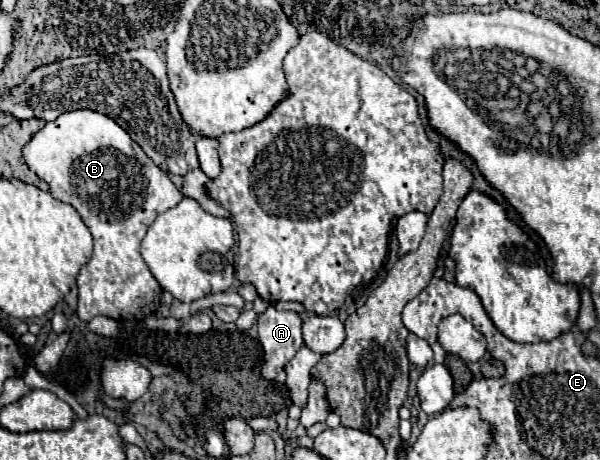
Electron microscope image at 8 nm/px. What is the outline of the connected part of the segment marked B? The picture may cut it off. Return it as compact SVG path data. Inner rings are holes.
M72 110L60 114L54 122L36 132L30 142L22 148L22 156L28 168L50 186L50 194L66 204L72 204L82 216L84 224L94 236L94 254L90 262L78 274L78 318L90 322L94 316L108 316L118 322L144 320L160 308L162 288L148 270L140 256L140 242L148 226L160 212L176 206L184 196L170 182L164 170L160 170L142 148L122 130L112 118L94 110Z

